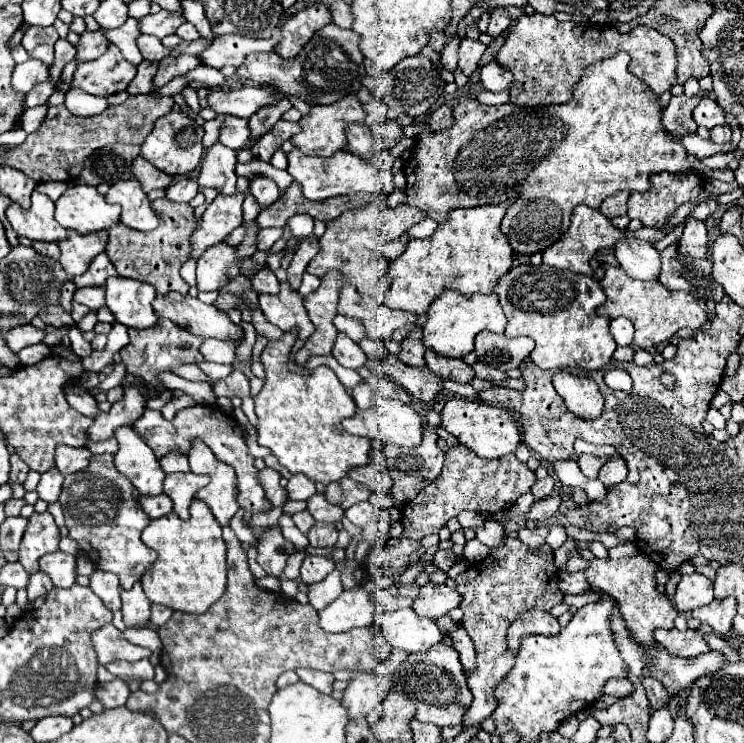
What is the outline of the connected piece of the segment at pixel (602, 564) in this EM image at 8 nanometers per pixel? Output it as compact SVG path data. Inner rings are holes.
M639 553L635 557L621 557L621 559L591 559L589 567L585 569L585 577L591 587L599 589L605 595L611 595L621 609L623 619L627 621L627 627L631 629L633 637L647 649L647 645L655 645L653 631L657 627L661 629L673 629L673 621L679 615L673 607L673 601L657 591L657 579L655 579L657 563L651 561L647 555Z

